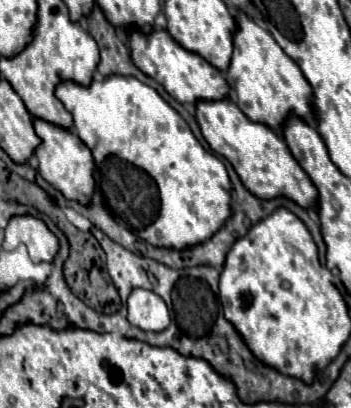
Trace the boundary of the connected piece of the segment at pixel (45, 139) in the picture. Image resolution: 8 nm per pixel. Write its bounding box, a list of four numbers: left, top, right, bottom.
[33,118,95,204]

